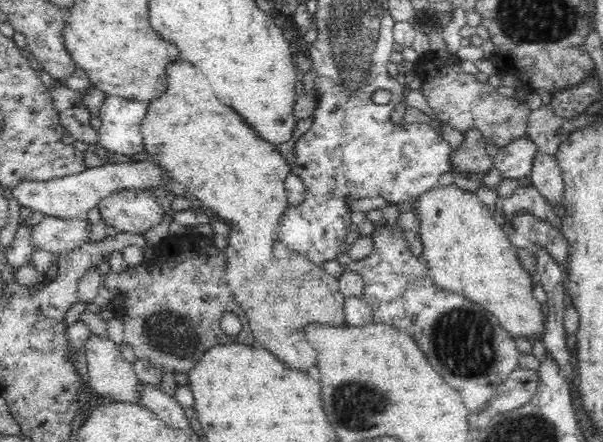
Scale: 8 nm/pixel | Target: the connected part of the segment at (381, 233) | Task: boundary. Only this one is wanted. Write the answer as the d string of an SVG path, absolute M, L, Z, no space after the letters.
M376 227L371 237L374 240L374 251L366 259L351 261L348 269L363 278L365 290L362 299L371 308L373 321L408 333L422 349L426 359L437 369L437 373L461 394L466 408L471 413L481 413L501 390L501 385L518 368L517 356L520 351L515 341L488 309L472 303L467 297L439 288L433 282L424 260L409 253L407 245L403 245L403 233L399 227Z

